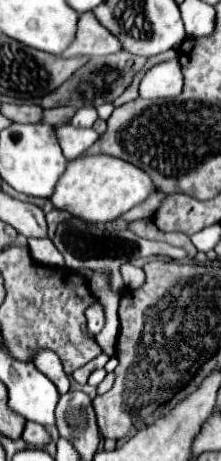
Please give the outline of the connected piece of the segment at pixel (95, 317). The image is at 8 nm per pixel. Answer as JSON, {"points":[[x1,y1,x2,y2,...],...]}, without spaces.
{"points":[[95,302,95,304,87,310,87,326,89,326,89,332,97,336,97,334,101,332,103,324,105,324,105,310,103,310,103,306,101,306,99,302]]}

